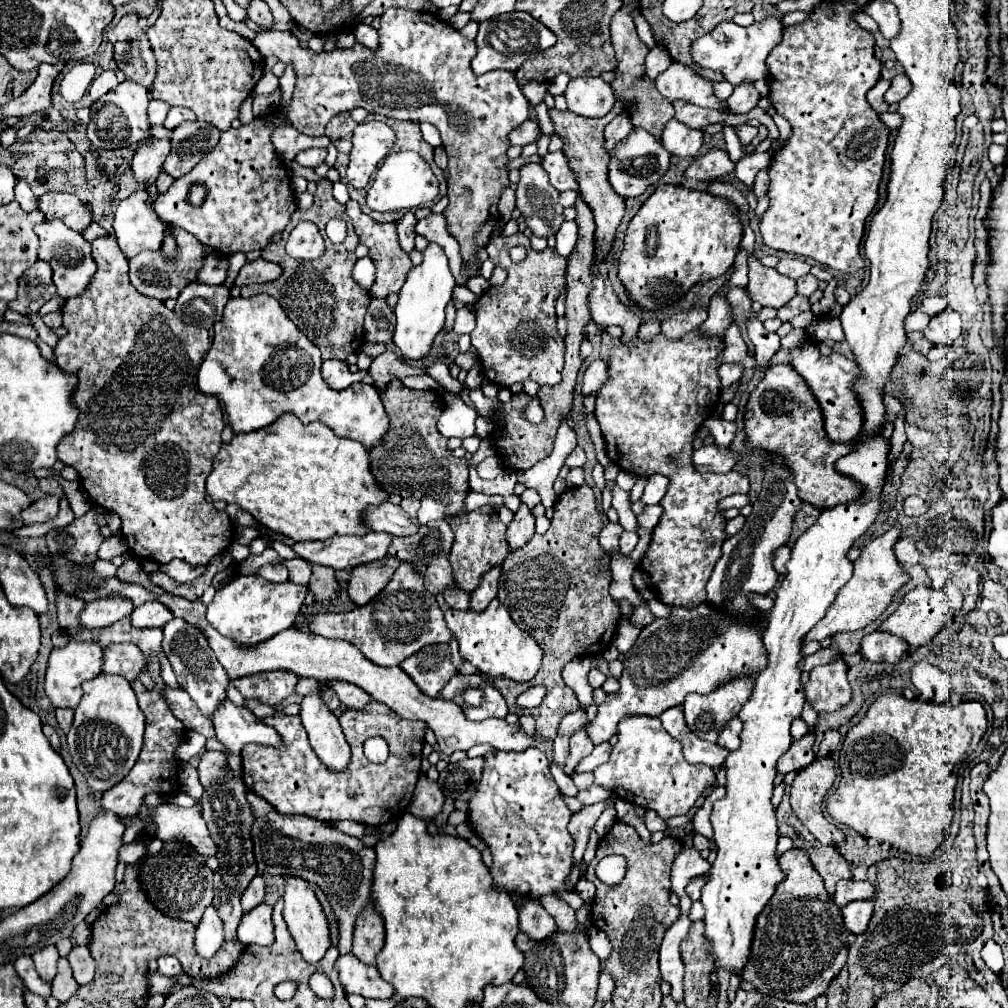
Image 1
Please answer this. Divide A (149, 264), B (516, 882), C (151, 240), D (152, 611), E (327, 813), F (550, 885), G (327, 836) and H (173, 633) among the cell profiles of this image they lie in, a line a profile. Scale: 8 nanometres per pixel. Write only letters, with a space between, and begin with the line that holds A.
A
B F
C
D
E
G
H

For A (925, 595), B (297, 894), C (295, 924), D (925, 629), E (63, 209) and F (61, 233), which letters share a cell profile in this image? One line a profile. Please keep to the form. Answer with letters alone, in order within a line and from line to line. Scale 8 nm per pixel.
A D
B C
E
F

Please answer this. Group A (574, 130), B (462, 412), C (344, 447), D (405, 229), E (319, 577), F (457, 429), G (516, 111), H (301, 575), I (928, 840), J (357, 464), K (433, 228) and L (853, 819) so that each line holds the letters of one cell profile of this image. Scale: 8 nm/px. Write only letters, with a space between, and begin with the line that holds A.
A
B F
C J
D
E
G
H
I L
K

